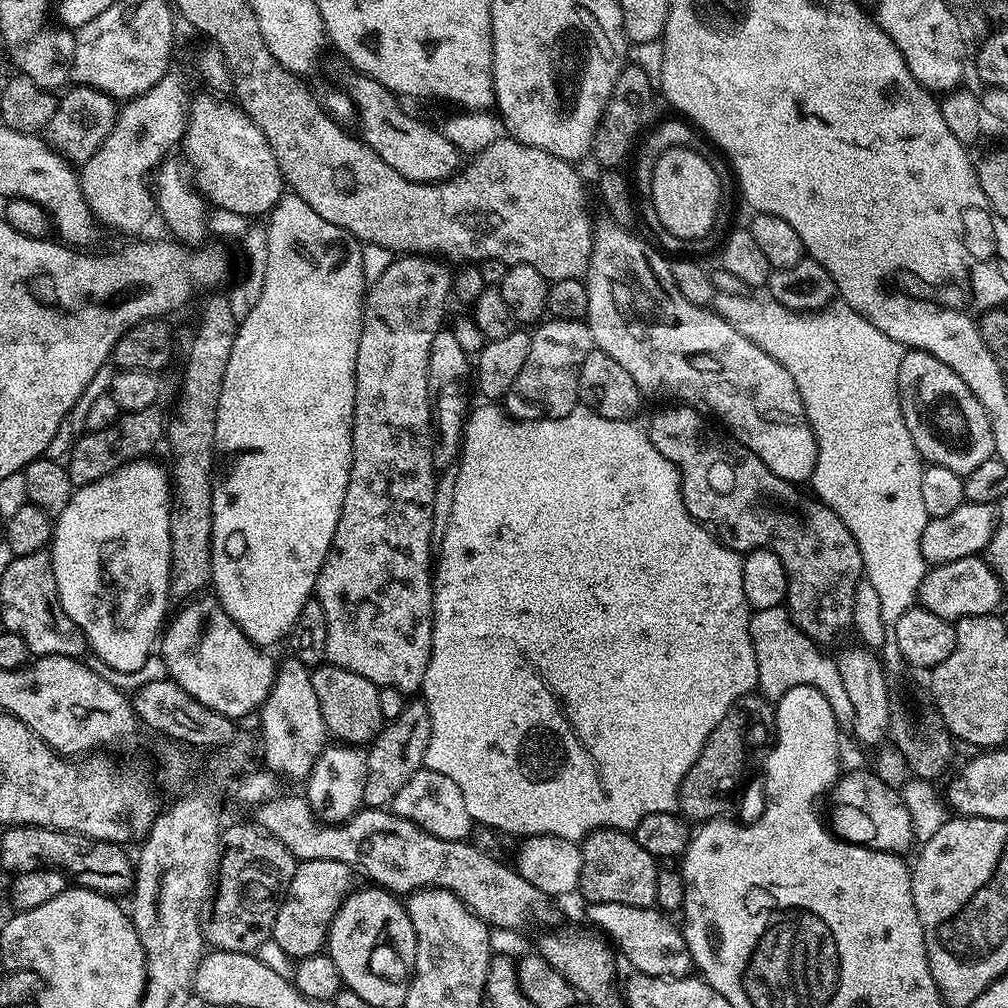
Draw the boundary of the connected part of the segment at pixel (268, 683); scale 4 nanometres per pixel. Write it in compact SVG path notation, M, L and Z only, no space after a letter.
M204 594L185 604L188 605L167 621L162 632L167 675L182 686L186 694L202 702L202 706L218 710L218 714L233 718L248 716L251 712L253 715L270 694L276 680L274 660L233 622L215 595Z

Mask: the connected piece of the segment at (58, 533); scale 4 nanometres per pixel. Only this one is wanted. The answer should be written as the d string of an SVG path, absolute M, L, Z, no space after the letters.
M152 458L142 460L129 460L118 471L111 472L106 478L102 478L93 484L81 484L73 491L66 510L62 510L55 517L54 531L50 551L52 565L54 566L54 578L58 582L58 598L62 602L62 610L80 628L87 647L102 663L116 672L136 672L148 660L152 647L157 647L158 637L166 624L168 612L168 600L170 601L170 589L172 586L172 543L170 542L170 522L174 509L174 498L170 493L170 476L152 461Z

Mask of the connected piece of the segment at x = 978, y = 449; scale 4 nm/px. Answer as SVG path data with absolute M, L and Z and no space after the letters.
M905 351L902 366L898 366L898 390L906 430L914 438L921 461L946 466L946 470L954 470L954 474L963 477L995 453L988 411L946 362L938 362L929 352Z

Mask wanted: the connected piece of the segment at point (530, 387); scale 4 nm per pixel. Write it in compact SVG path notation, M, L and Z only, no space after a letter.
M548 318L535 331L531 333L530 354L526 354L526 362L522 370L518 370L514 386L502 401L504 411L513 421L553 420L562 418L577 408L580 394L578 378L582 362L586 362L586 354L594 350L592 332L584 320Z

